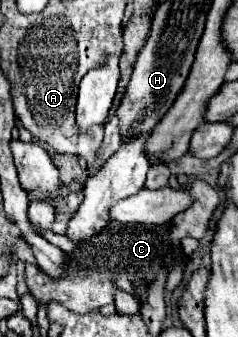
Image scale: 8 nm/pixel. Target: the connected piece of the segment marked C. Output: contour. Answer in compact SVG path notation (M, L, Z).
M106 226L102 232L94 234L92 240L84 240L82 246L74 250L74 254L66 256L64 262L64 276L52 278L42 268L34 264L26 264L26 284L30 294L38 302L60 302L72 312L92 312L106 304L114 304L114 292L120 290L116 282L108 276L116 276L126 272L128 278L134 278L136 272L140 274L142 282L152 282L156 274L164 270L172 270L172 244L170 244L170 228L166 226Z

